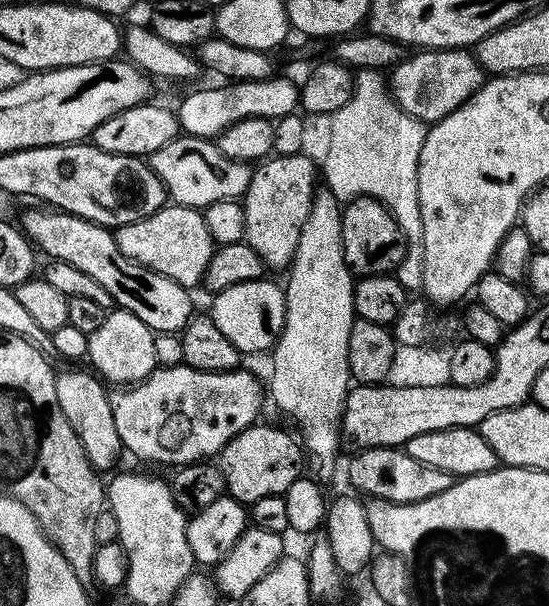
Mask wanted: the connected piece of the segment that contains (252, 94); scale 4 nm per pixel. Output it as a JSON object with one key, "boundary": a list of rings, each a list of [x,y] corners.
{"boundary":[[[272,77],[248,83],[228,82],[223,87],[207,87],[204,91],[191,91],[177,106],[179,126],[186,134],[214,140],[226,127],[242,119],[276,120],[296,114],[299,107],[299,87],[287,79]]]}

